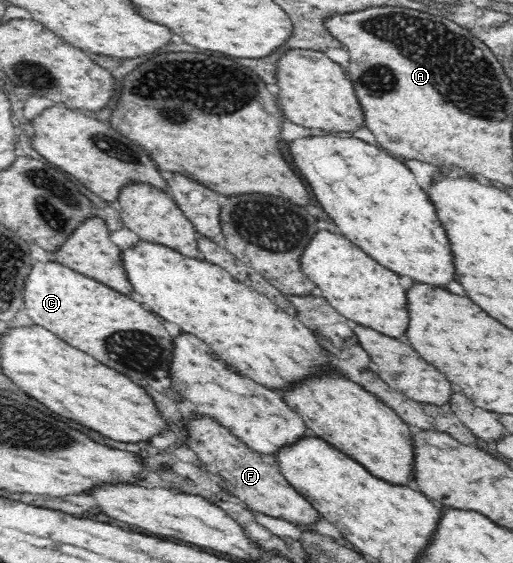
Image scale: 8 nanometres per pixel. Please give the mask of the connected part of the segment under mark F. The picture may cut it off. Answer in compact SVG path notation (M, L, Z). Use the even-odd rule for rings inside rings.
M198 415L188 419L185 429L188 434L187 447L206 464L208 471L219 475L233 495L238 495L238 503L262 515L283 519L297 527L308 527L308 531L320 523L322 514L288 482L275 457L254 452L228 428L209 417Z

